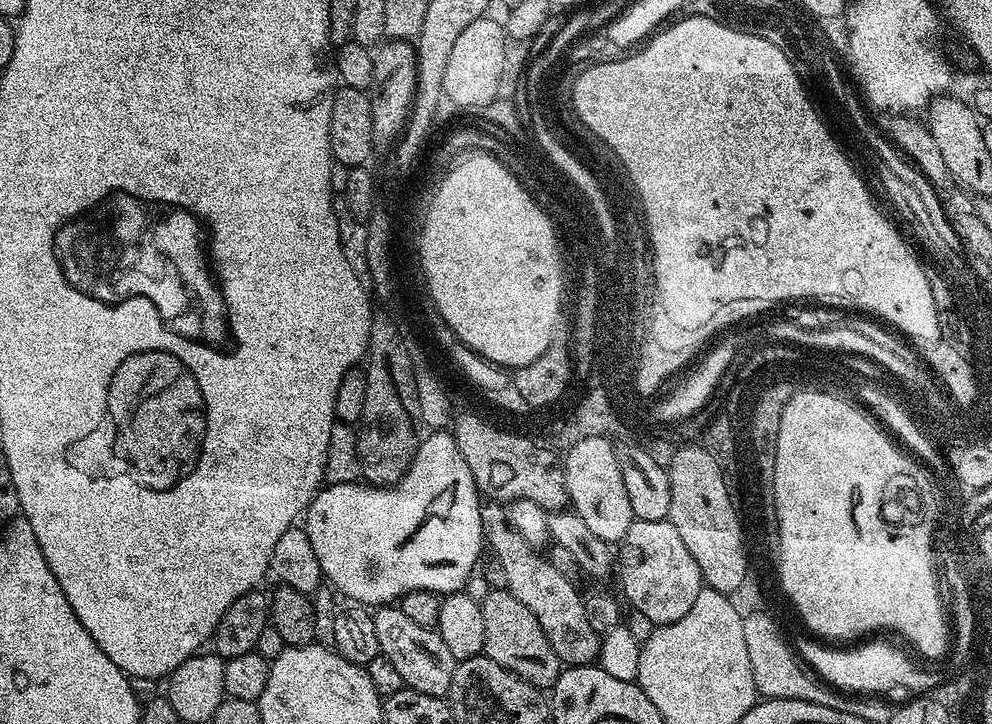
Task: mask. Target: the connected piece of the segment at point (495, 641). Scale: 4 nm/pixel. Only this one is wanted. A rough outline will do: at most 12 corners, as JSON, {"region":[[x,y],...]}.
{"region":[[507,587],[482,596],[483,655],[535,688],[562,665]]}

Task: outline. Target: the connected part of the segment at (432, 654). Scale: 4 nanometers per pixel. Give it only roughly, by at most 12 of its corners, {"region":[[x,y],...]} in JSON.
{"region":[[377,607],[380,655],[404,687],[447,697],[458,661],[435,628]]}

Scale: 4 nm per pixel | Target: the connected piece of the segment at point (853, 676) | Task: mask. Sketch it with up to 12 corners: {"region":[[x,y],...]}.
{"region":[[806,634],[796,653],[825,683],[884,694],[921,680],[912,660],[880,642],[843,650]]}

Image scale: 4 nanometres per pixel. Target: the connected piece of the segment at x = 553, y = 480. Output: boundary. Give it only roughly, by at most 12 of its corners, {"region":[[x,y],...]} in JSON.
{"region":[[477,419],[454,435],[496,502],[569,507],[561,461]]}

